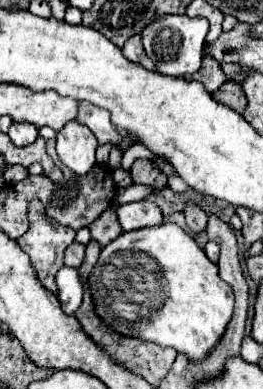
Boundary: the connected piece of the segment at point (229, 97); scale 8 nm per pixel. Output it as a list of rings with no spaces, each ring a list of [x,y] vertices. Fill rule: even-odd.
[[[223,83],[215,93],[213,93],[213,99],[217,103],[223,103],[231,109],[235,109],[237,113],[243,113],[245,107],[247,107],[247,97],[243,93],[241,87],[237,87],[237,83]]]

